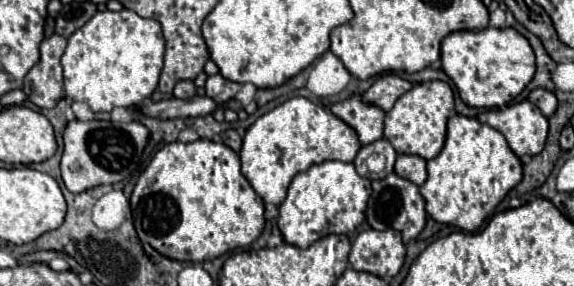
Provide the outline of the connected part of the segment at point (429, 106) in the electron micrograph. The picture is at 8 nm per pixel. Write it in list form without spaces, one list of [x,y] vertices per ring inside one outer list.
[[[421,82],[405,92],[385,116],[385,138],[399,154],[415,154],[425,160],[435,158],[445,144],[447,120],[455,108],[453,90],[447,82]]]

